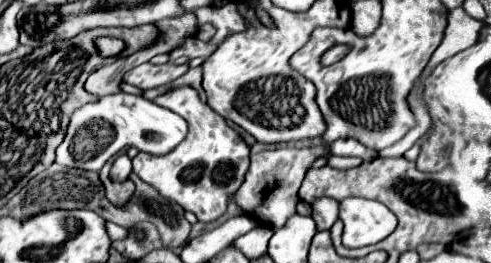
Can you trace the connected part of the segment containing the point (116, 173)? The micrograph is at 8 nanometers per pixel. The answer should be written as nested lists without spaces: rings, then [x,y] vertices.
[[[120,154],[120,156],[114,160],[112,168],[110,168],[110,178],[116,180],[116,182],[122,182],[122,180],[128,180],[130,172],[132,172],[130,158],[128,158],[126,154]]]

